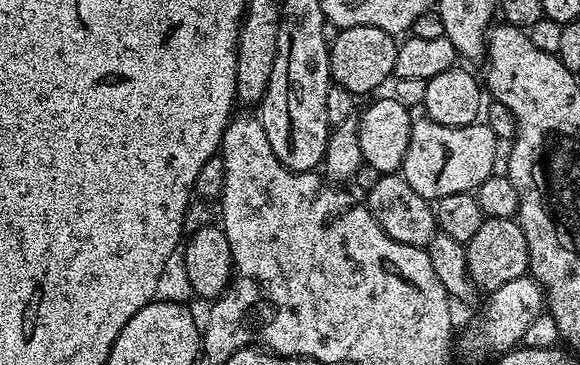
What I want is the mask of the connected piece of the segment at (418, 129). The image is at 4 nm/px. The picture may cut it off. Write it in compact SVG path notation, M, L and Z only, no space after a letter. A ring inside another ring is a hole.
M420 116L413 121L410 128L399 173L406 184L410 184L414 192L418 192L418 196L429 200L466 194L480 187L497 169L496 145L497 136L488 125L447 126Z

